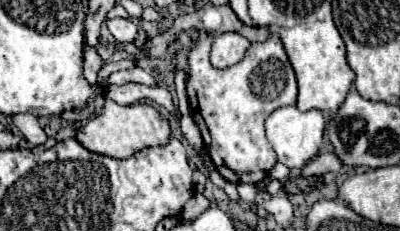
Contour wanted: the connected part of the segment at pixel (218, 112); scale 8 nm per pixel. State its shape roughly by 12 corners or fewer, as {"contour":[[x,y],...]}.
{"contour":[[196,32],[186,90],[218,172],[258,184],[276,164],[264,120],[296,104],[278,34],[238,66]]}

